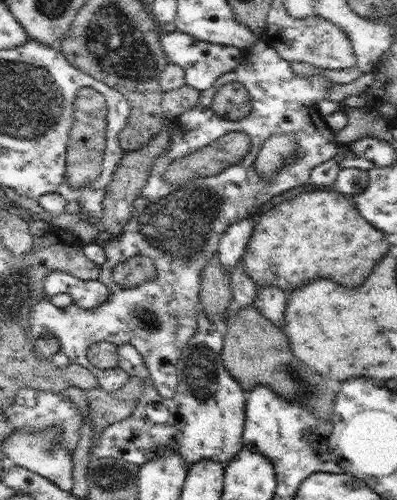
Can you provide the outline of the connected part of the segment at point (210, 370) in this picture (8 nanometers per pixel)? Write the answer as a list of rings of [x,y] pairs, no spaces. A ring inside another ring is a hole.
[[[202,306],[199,307],[197,323],[197,334],[192,335],[182,351],[177,367],[179,383],[176,395],[170,399],[162,398],[158,394],[137,349],[131,344],[117,345],[118,366],[131,378],[140,379],[145,387],[134,413],[104,429],[90,456],[123,458],[140,467],[154,458],[155,454],[175,450],[181,454],[186,465],[200,462],[203,458],[226,464],[245,447],[245,391],[223,365],[223,336],[216,329],[215,322],[205,315]],[[152,403],[168,410],[166,422],[153,422],[148,416],[146,406]]]

